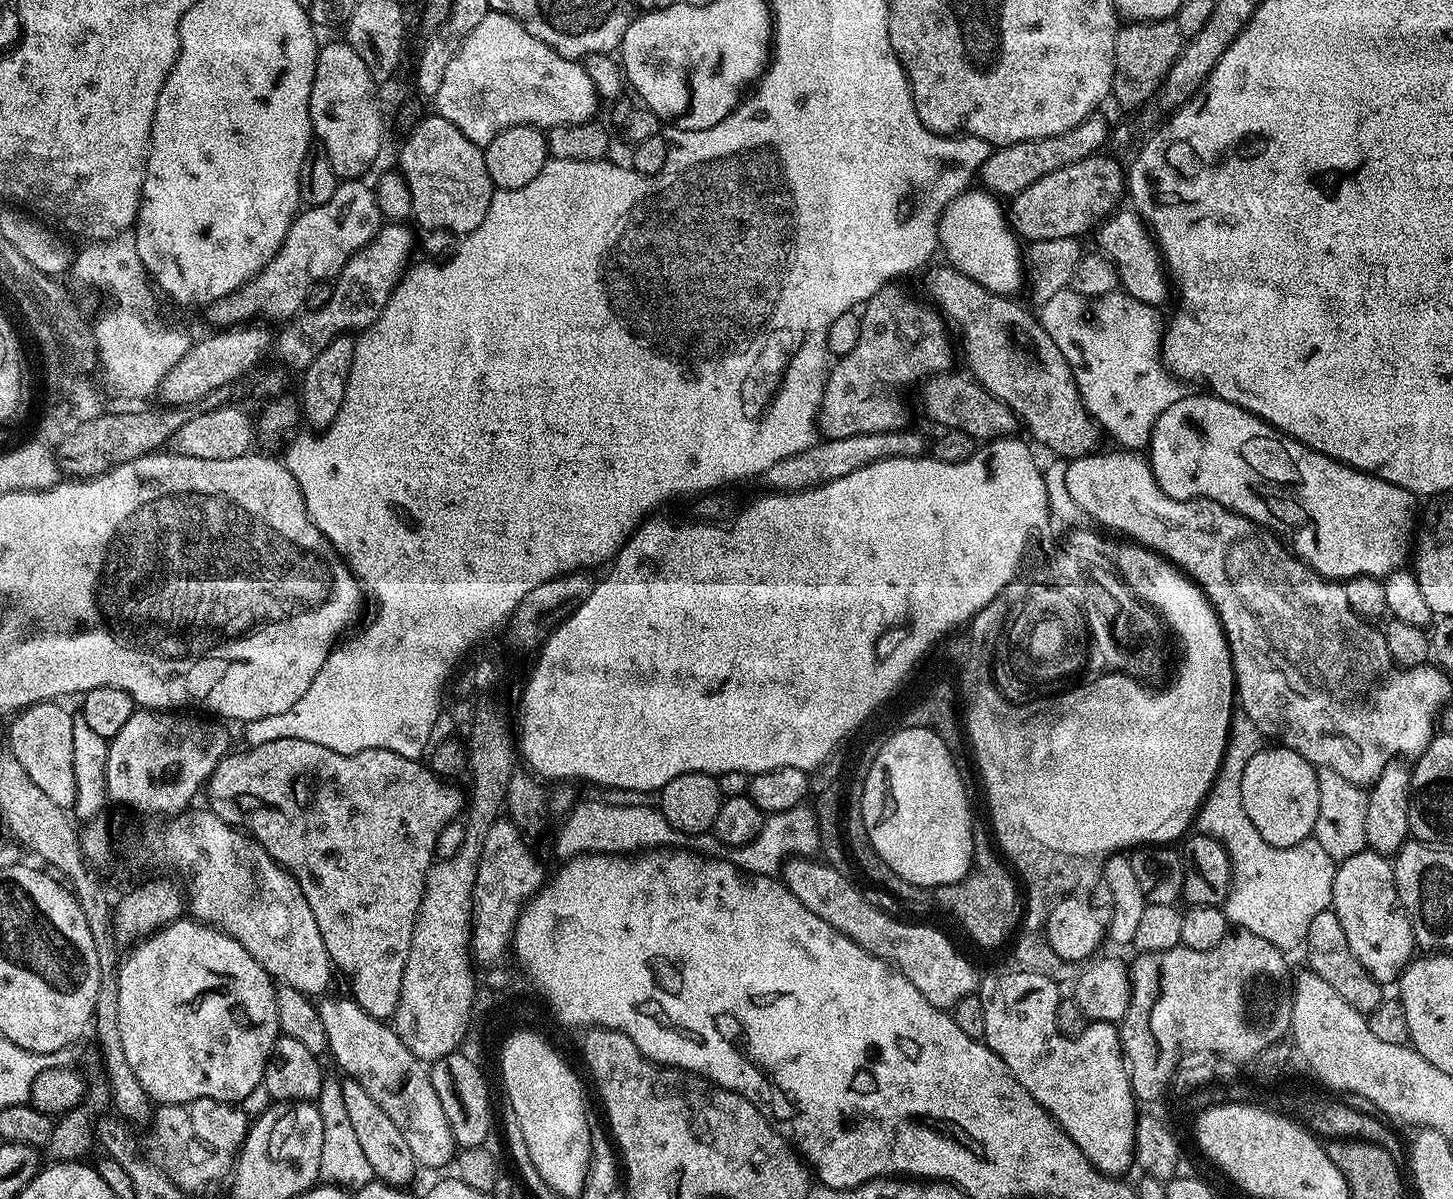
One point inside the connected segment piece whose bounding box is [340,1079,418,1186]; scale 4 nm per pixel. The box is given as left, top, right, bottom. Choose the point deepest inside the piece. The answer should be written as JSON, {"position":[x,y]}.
{"position":[389,1154]}

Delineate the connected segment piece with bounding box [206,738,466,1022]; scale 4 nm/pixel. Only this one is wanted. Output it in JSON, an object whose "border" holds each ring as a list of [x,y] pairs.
{"border":[[[278,738],[278,742],[266,742],[257,748],[249,747],[247,751],[233,751],[225,756],[222,762],[218,762],[214,774],[206,785],[206,792],[212,795],[211,811],[215,812],[218,818],[222,818],[222,822],[251,836],[257,844],[261,844],[267,850],[270,858],[274,858],[281,868],[285,868],[294,877],[306,902],[310,902],[310,910],[314,914],[314,922],[318,922],[318,934],[322,934],[322,942],[326,946],[328,957],[339,971],[341,968],[348,975],[348,984],[352,987],[351,999],[375,1020],[391,1021],[396,1015],[398,998],[402,990],[402,974],[406,970],[406,958],[410,954],[410,938],[414,934],[414,922],[418,918],[418,910],[424,897],[424,880],[437,859],[438,834],[442,834],[442,830],[459,817],[456,816],[459,812],[461,815],[466,804],[465,793],[462,794],[458,789],[451,788],[448,785],[451,783],[437,776],[431,767],[424,765],[423,768],[423,763],[402,758],[402,754],[394,754],[390,750],[371,748],[347,756],[338,754],[334,750],[326,750],[326,746],[318,746],[318,742],[302,742],[298,738]]]}

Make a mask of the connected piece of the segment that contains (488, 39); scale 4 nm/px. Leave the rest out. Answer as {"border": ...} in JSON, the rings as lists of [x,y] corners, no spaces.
{"border":[[[489,10],[486,18],[482,18],[482,22],[478,22],[478,26],[474,26],[474,30],[470,30],[470,34],[464,39],[462,46],[457,50],[454,62],[450,62],[450,67],[446,69],[446,74],[442,77],[442,87],[439,88],[438,94],[434,98],[434,104],[436,104],[435,111],[438,115],[450,122],[454,122],[454,126],[458,126],[458,130],[462,130],[462,134],[466,134],[466,138],[470,138],[470,142],[487,146],[498,133],[510,126],[533,124],[535,128],[547,130],[550,128],[565,128],[568,124],[589,123],[595,117],[592,115],[596,112],[598,97],[594,90],[594,82],[590,82],[590,74],[586,74],[583,63],[568,60],[565,56],[558,54],[550,46],[546,46],[544,42],[538,38],[534,38],[534,34],[530,34],[530,30],[522,27],[514,17]]]}

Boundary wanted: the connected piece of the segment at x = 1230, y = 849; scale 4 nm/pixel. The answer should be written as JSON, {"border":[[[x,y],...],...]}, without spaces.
{"border":[[[1236,714],[1232,717],[1232,725],[1228,728],[1228,745],[1224,751],[1224,757],[1220,763],[1220,769],[1216,775],[1216,780],[1212,783],[1212,789],[1209,790],[1207,798],[1203,802],[1203,806],[1197,813],[1195,819],[1195,825],[1197,831],[1204,836],[1210,836],[1216,838],[1226,849],[1229,858],[1231,859],[1232,866],[1232,888],[1228,891],[1227,898],[1223,902],[1223,910],[1228,915],[1229,925],[1235,926],[1237,929],[1249,932],[1250,934],[1258,934],[1258,938],[1266,938],[1266,942],[1270,942],[1275,948],[1281,950],[1289,950],[1288,948],[1300,948],[1303,945],[1306,934],[1310,930],[1310,925],[1314,923],[1314,917],[1317,914],[1329,911],[1332,907],[1332,891],[1334,890],[1334,874],[1336,873],[1337,861],[1330,858],[1330,854],[1326,854],[1326,850],[1322,850],[1322,846],[1318,846],[1318,842],[1315,838],[1309,838],[1303,840],[1300,844],[1288,847],[1274,847],[1270,846],[1262,834],[1258,833],[1257,828],[1254,826],[1246,814],[1244,803],[1242,802],[1242,782],[1244,781],[1244,774],[1247,769],[1250,758],[1254,758],[1265,747],[1265,737],[1260,735],[1258,726],[1254,726],[1254,722],[1250,722],[1250,718],[1243,714]]]}

